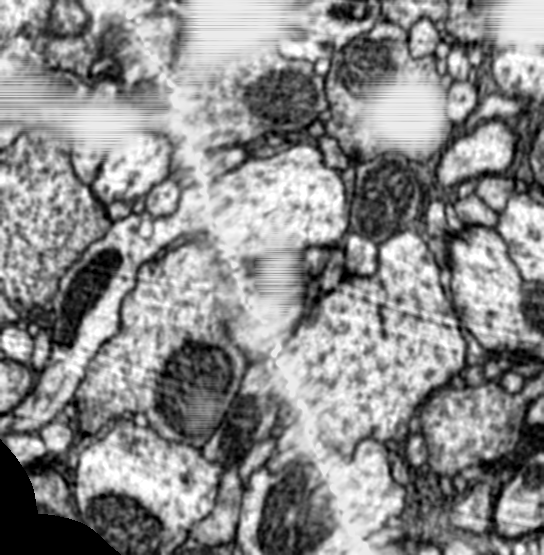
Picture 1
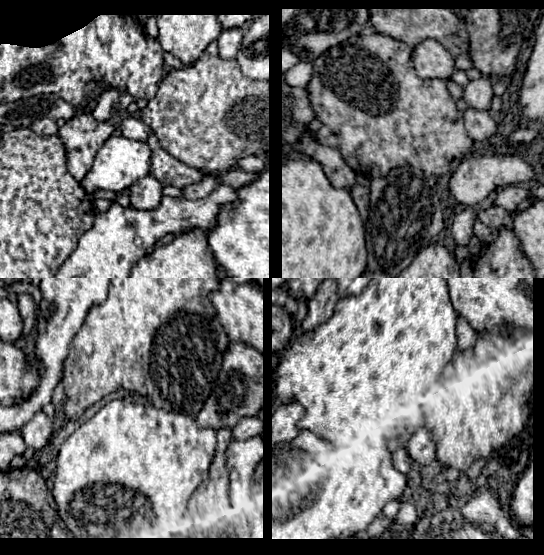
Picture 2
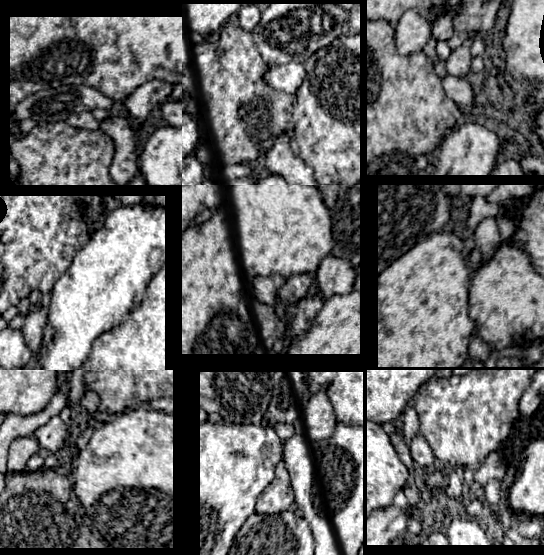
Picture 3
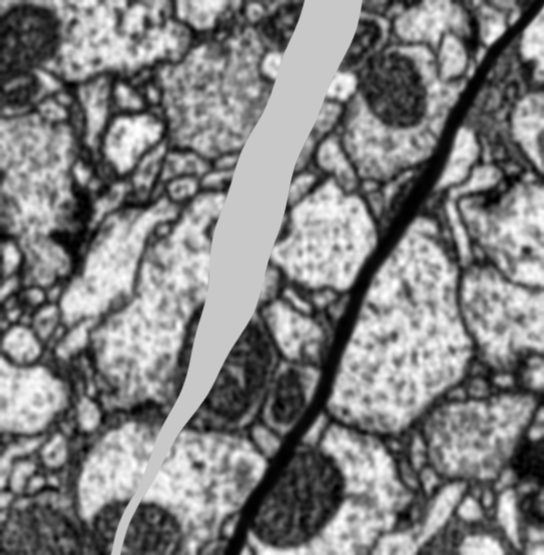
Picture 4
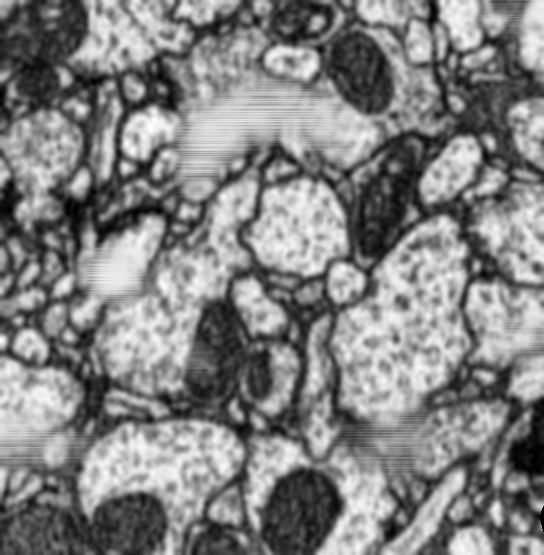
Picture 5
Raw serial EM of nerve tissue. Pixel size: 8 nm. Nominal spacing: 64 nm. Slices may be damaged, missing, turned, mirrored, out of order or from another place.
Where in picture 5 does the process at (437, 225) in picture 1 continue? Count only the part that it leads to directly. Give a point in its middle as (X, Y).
(540, 233)

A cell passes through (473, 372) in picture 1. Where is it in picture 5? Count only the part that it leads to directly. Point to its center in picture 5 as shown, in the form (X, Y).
(470, 390)

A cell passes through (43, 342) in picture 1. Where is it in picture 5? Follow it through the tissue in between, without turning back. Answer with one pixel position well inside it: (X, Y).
(55, 318)

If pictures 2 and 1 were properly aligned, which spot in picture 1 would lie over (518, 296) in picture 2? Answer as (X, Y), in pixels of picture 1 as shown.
(528, 324)

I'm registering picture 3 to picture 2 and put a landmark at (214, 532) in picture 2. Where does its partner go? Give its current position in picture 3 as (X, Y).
(271, 541)

